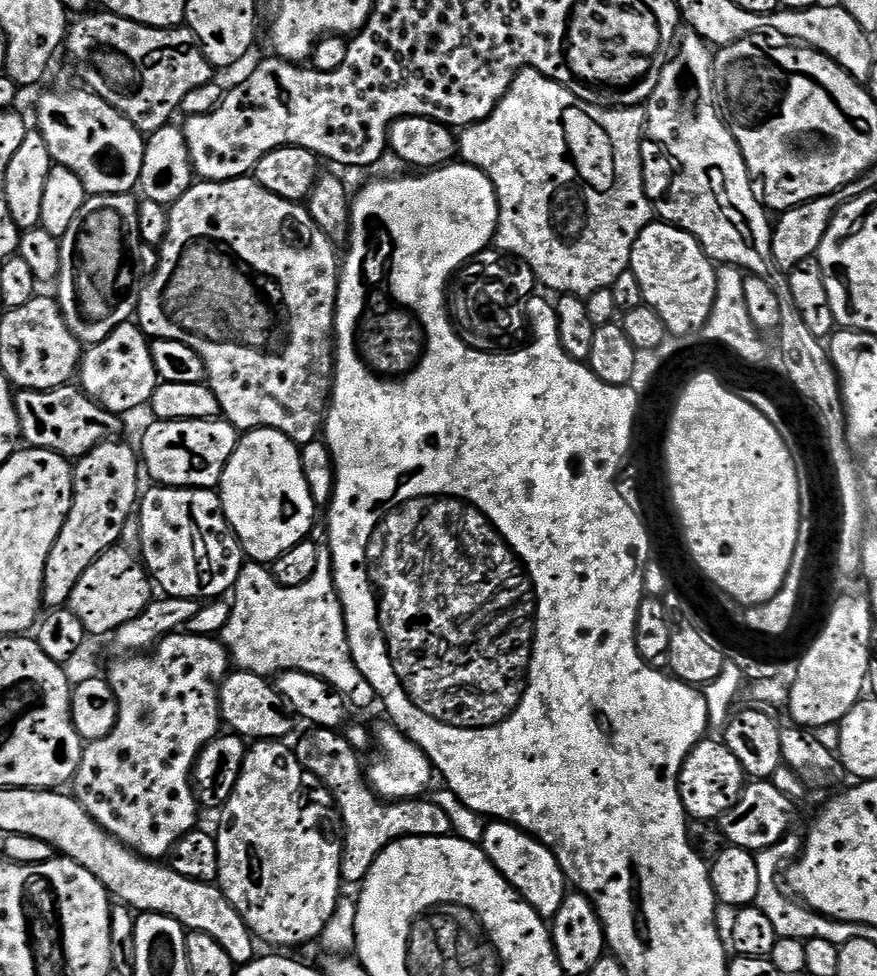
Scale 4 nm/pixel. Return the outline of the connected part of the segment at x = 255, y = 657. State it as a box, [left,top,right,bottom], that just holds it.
[218,543,377,709]

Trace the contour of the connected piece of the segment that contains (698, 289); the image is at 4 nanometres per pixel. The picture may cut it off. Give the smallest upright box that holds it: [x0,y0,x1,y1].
[630,224,717,337]

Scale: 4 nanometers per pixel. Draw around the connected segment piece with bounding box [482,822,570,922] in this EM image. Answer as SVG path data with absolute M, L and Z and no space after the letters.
M492 822L485 827L482 847L484 853L490 858L490 862L504 875L506 882L510 882L510 886L514 886L514 890L526 903L530 906L534 906L536 913L539 914L545 922L551 921L552 917L558 914L564 897L569 895L570 885L568 881L564 879L562 866L558 866L558 858L542 841L535 840L529 832L523 832L521 828L513 824Z

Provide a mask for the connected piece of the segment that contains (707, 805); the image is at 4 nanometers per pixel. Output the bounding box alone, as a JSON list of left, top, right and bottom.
[680,738,746,820]

